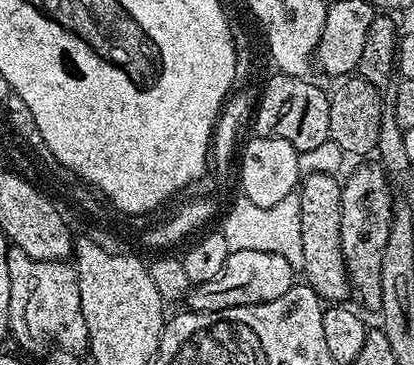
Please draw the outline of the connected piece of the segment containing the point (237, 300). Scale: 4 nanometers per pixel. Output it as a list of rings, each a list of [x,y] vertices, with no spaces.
[[[239,251],[230,252],[227,263],[223,263],[223,271],[215,275],[215,279],[207,279],[207,283],[192,286],[187,294],[188,308],[194,313],[203,311],[223,311],[236,305],[258,305],[271,299],[279,299],[295,283],[295,266],[287,263],[283,255],[271,251]]]

